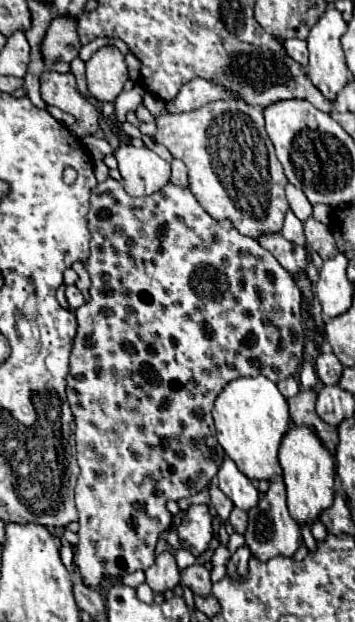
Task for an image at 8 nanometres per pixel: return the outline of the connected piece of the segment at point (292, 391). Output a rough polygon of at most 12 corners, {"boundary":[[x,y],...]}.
{"boundary":[[294,376],[278,384],[286,398],[298,394],[300,386]]}

